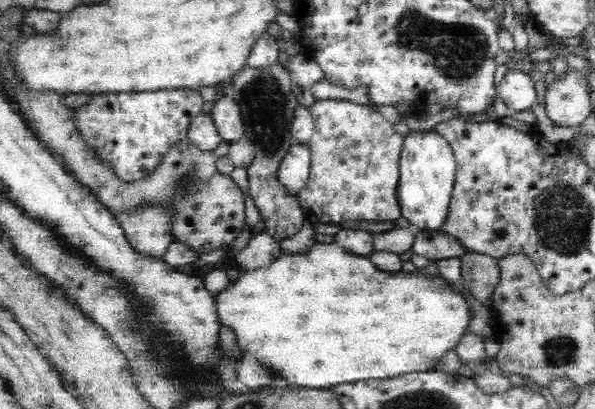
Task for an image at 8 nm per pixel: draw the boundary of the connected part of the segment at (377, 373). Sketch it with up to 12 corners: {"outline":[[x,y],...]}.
{"outline":[[336,242],[212,294],[260,370],[328,389],[430,371],[468,306]]}

